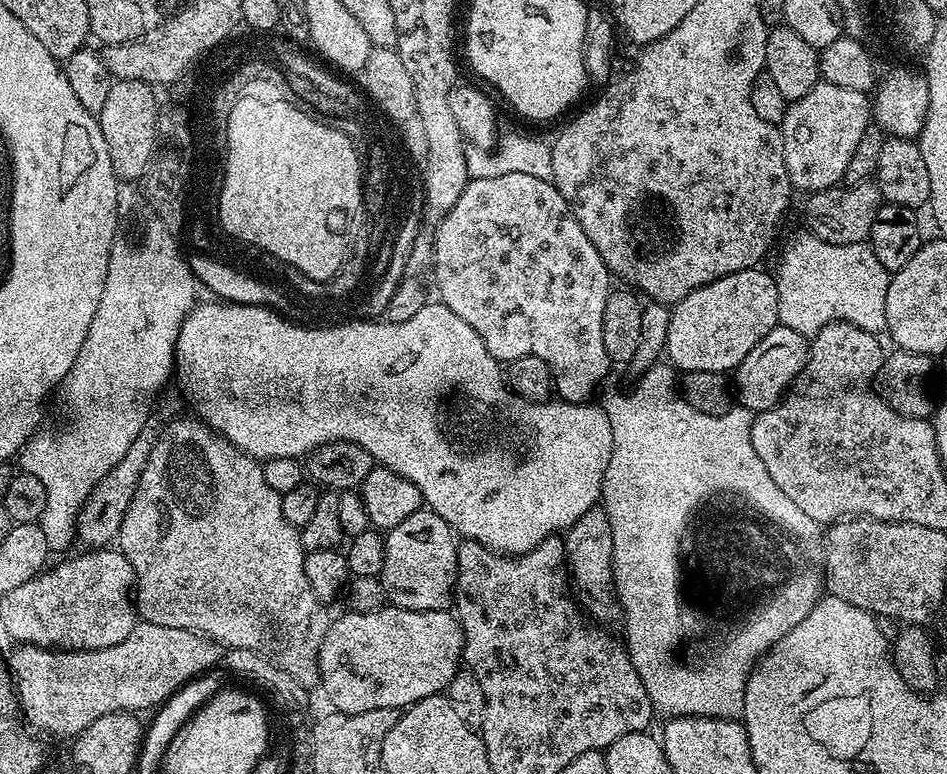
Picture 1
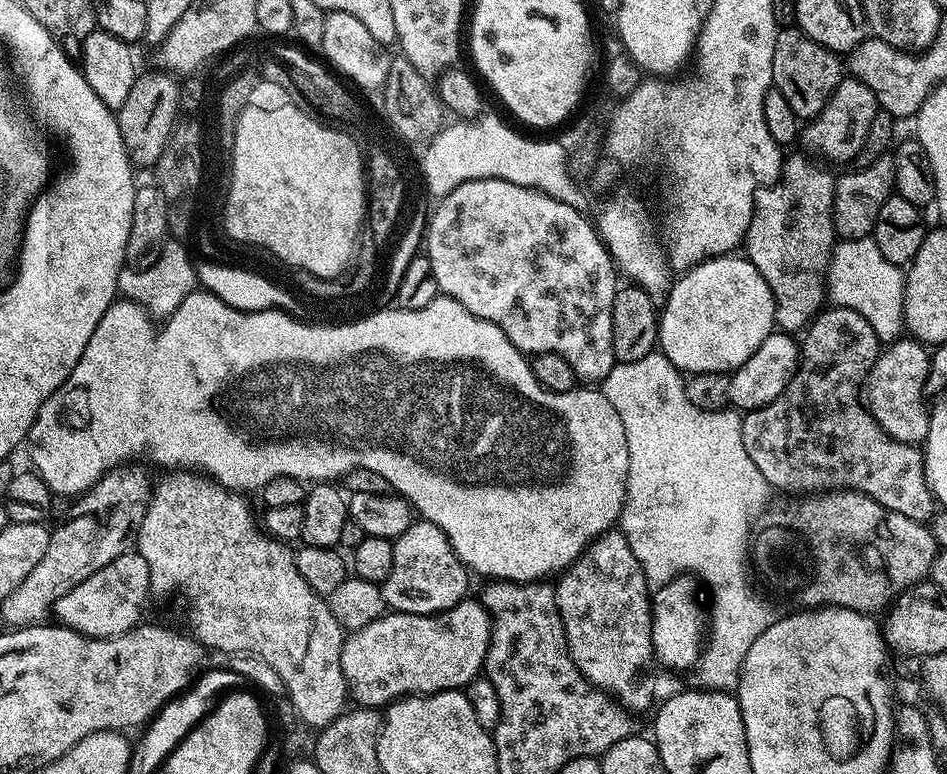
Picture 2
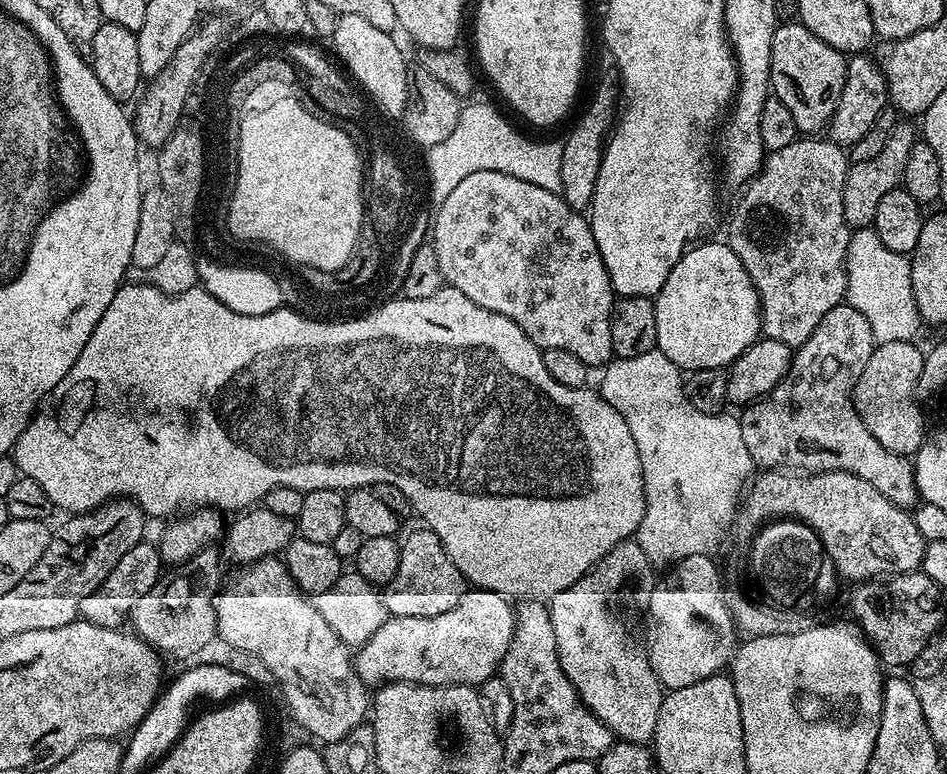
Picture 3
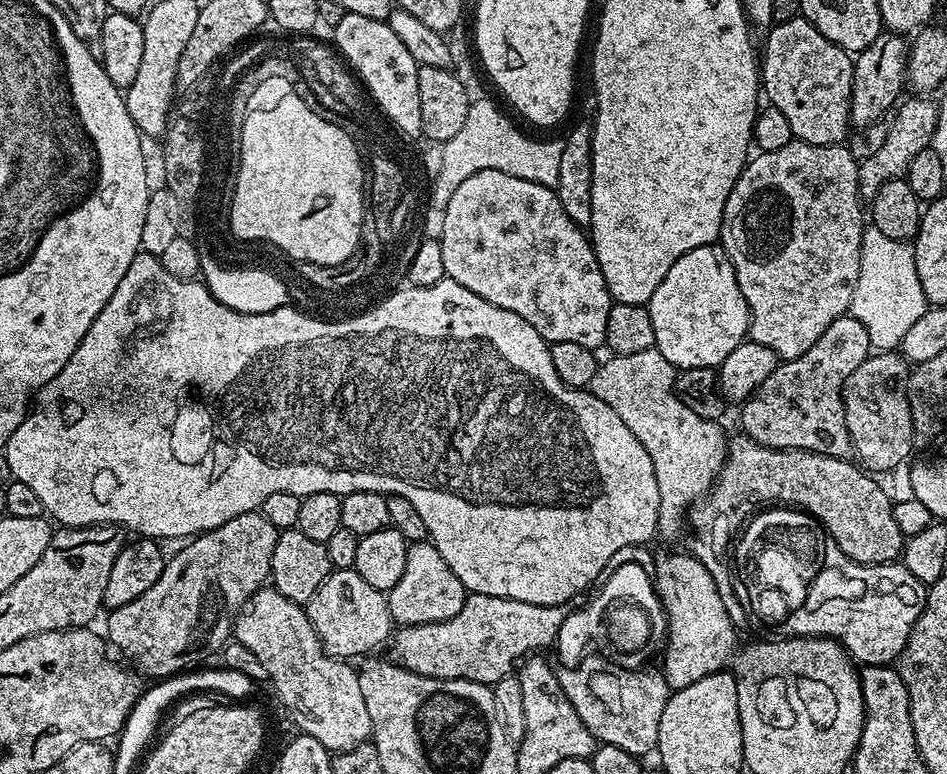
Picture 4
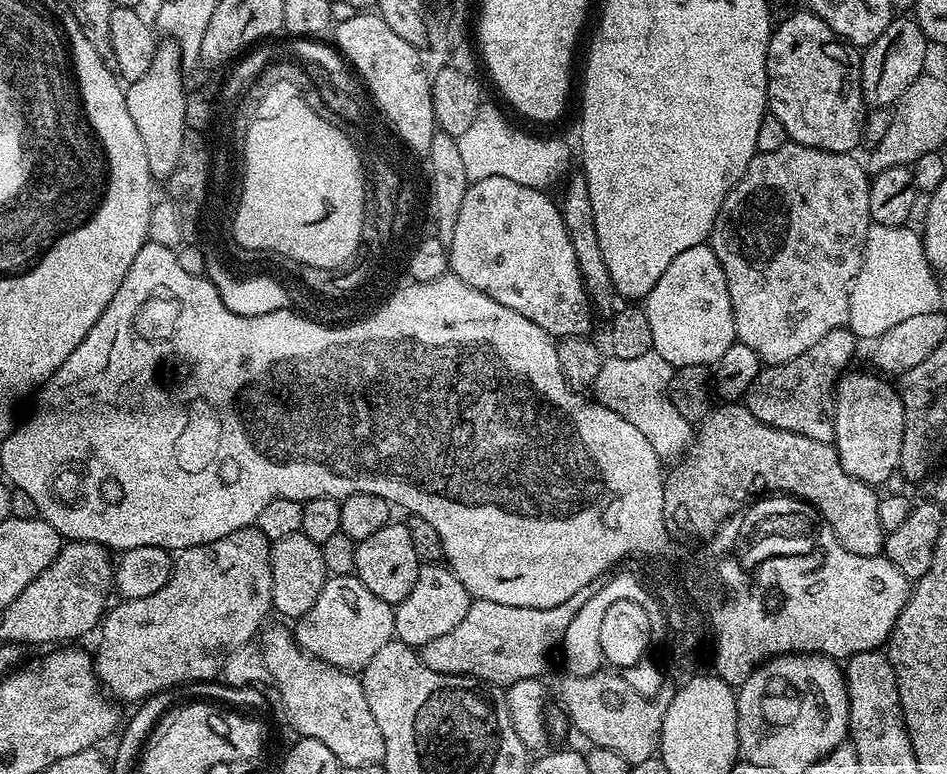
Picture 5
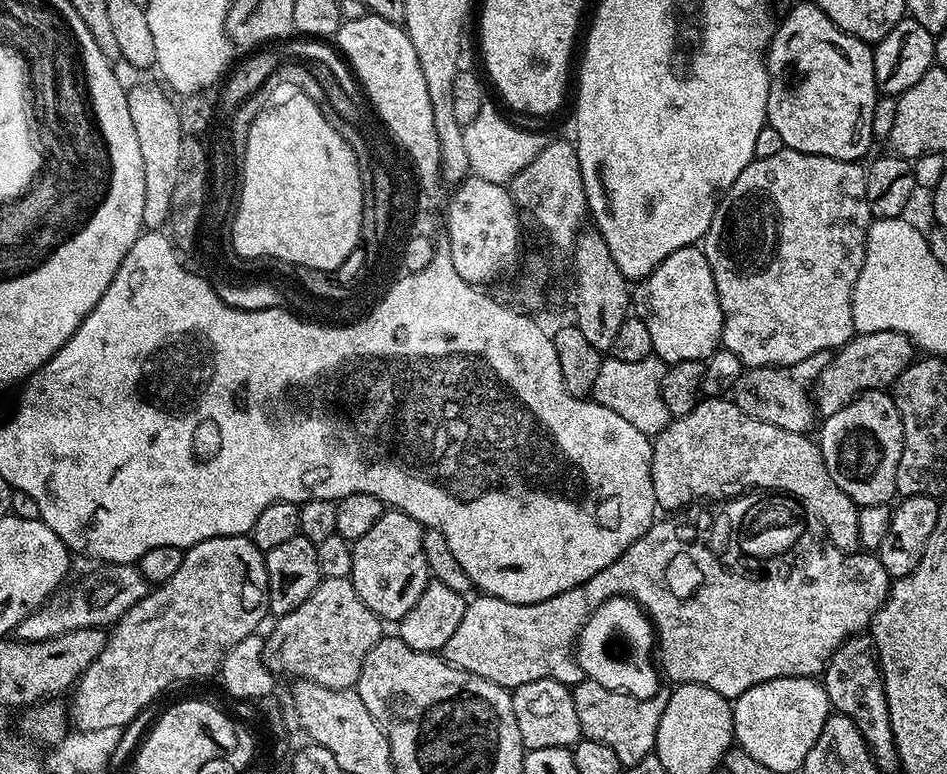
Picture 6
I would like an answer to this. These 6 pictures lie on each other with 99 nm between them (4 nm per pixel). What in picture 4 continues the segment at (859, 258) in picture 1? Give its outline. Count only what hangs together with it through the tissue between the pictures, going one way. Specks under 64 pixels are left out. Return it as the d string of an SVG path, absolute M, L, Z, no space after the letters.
M865 227L860 247L858 286L854 286L850 315L862 322L862 326L866 326L872 348L883 349L884 340L888 339L903 341L905 327L925 310L926 301L918 282L913 245L903 240L886 238L886 234L882 234L882 230L877 228Z

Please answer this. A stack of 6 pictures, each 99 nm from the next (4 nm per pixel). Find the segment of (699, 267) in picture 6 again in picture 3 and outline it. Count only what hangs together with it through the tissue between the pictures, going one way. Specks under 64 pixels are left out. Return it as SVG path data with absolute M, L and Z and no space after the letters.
M700 242L695 246L689 247L688 251L684 253L684 257L674 266L674 270L670 270L670 278L666 278L666 286L662 286L662 290L654 297L656 306L656 348L662 354L666 354L666 358L670 358L670 362L674 362L677 368L681 370L702 370L703 368L727 369L747 348L755 344L762 336L760 299L756 293L756 287L752 285L750 274L746 274L738 254L734 254L731 244L727 242L721 242L721 244L704 243L708 242Z

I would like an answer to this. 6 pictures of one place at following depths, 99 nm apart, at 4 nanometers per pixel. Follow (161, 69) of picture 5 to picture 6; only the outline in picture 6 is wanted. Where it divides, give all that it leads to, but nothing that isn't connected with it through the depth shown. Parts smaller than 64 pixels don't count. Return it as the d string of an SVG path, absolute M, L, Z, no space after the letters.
M127 89L130 118L134 122L134 134L138 134L138 146L142 150L142 171L146 173L146 206L142 210L144 228L163 229L162 219L168 219L165 213L168 200L171 200L172 184L176 177L176 158L179 156L176 117L172 109L165 104L163 96L151 89Z

